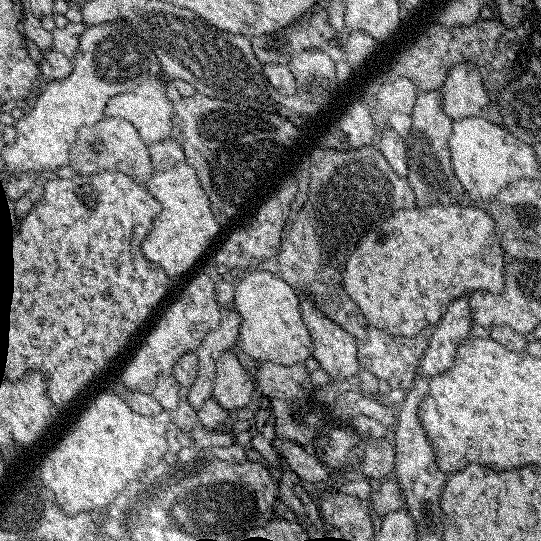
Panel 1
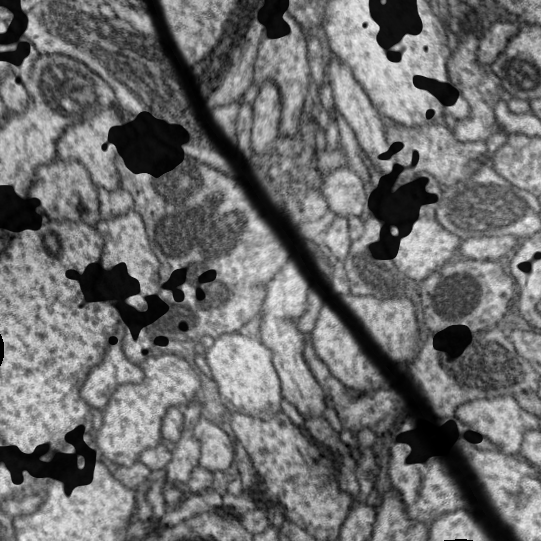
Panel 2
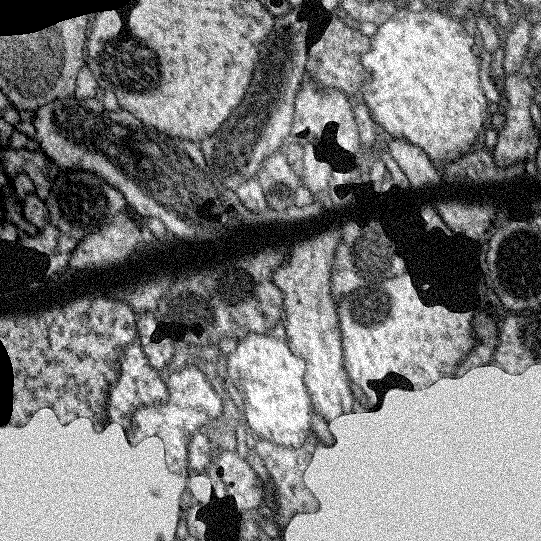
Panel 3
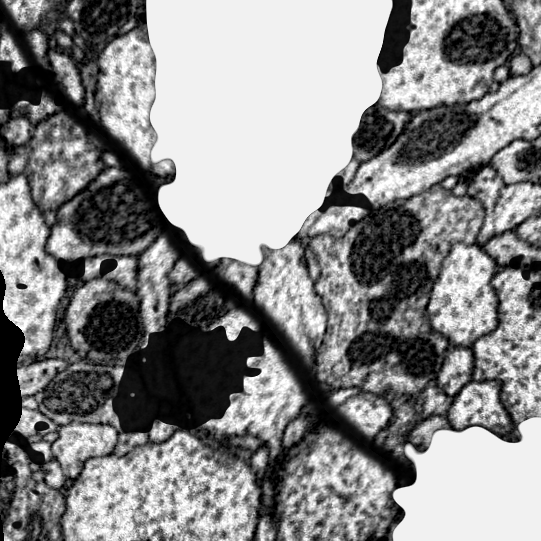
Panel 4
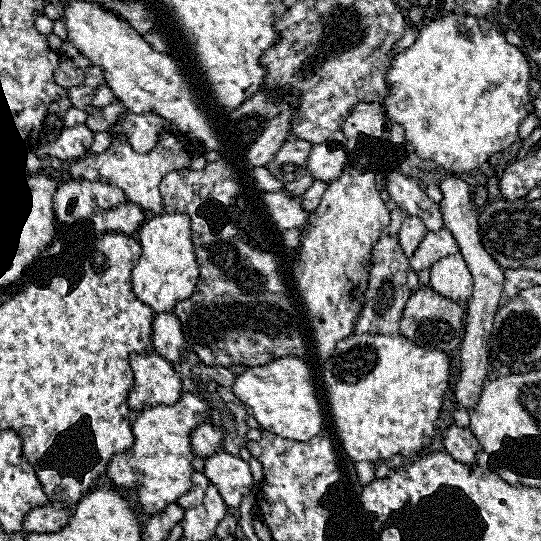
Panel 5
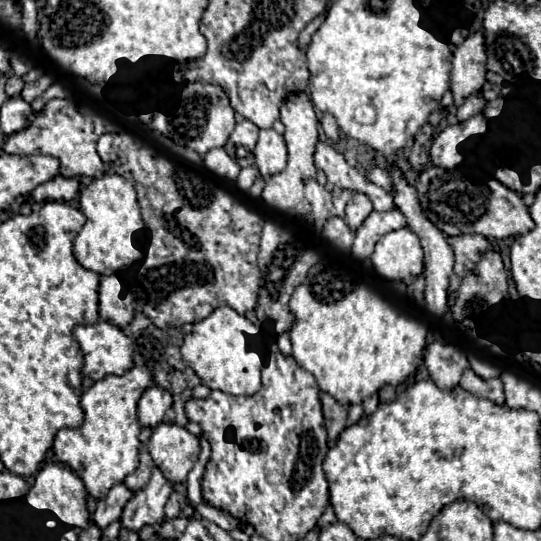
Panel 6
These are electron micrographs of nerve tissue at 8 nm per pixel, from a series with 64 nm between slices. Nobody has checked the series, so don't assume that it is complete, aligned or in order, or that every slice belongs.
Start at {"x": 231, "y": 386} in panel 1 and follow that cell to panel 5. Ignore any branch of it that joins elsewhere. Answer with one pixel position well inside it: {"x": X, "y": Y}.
{"x": 233, "y": 476}

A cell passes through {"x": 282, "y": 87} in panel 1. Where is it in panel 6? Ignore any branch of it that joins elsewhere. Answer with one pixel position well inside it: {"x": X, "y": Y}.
{"x": 217, "y": 162}

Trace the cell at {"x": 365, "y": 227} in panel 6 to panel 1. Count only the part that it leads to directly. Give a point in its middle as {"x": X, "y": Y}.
{"x": 464, "y": 94}

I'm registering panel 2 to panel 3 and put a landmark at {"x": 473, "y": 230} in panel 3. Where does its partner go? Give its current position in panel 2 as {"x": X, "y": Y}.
{"x": 415, "y": 267}

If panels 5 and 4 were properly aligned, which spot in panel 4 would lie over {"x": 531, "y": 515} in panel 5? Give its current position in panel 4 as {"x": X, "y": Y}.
{"x": 105, "y": 479}

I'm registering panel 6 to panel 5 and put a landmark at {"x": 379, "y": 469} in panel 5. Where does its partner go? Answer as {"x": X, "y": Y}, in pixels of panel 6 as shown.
{"x": 362, "y": 412}

